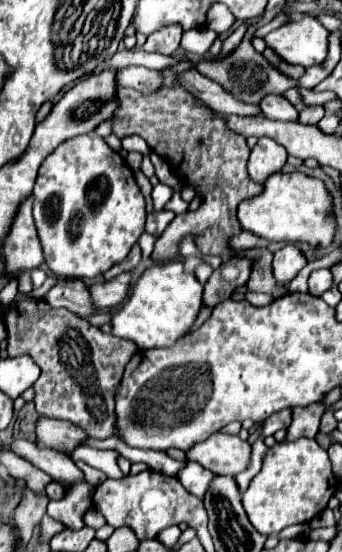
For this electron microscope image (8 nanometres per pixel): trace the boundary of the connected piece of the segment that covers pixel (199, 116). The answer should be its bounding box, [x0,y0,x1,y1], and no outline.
[111,86,287,298]

